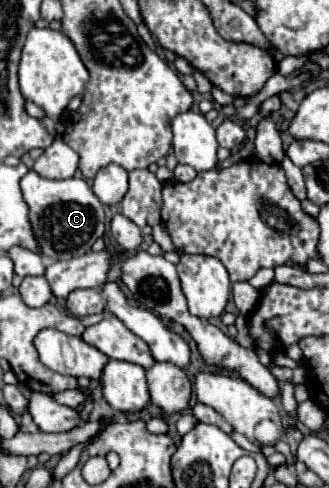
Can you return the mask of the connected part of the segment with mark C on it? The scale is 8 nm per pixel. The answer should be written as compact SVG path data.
M30 170L20 180L22 196L28 204L28 220L34 232L34 238L40 246L40 256L48 260L68 260L80 254L90 252L92 244L104 234L106 216L100 200L94 196L86 180L68 178L68 180L48 180Z

